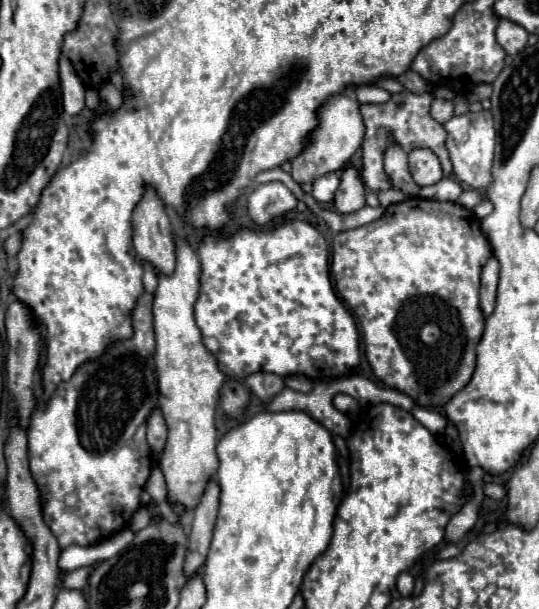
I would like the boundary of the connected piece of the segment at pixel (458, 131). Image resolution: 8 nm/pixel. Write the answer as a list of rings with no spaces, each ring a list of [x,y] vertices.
[[[480,110],[480,112],[468,112],[464,116],[452,116],[444,124],[444,128],[448,132],[446,146],[450,152],[450,160],[452,160],[456,178],[474,190],[488,188],[492,184],[490,170],[492,170],[496,146],[496,129],[494,120],[492,120],[492,112]]]

